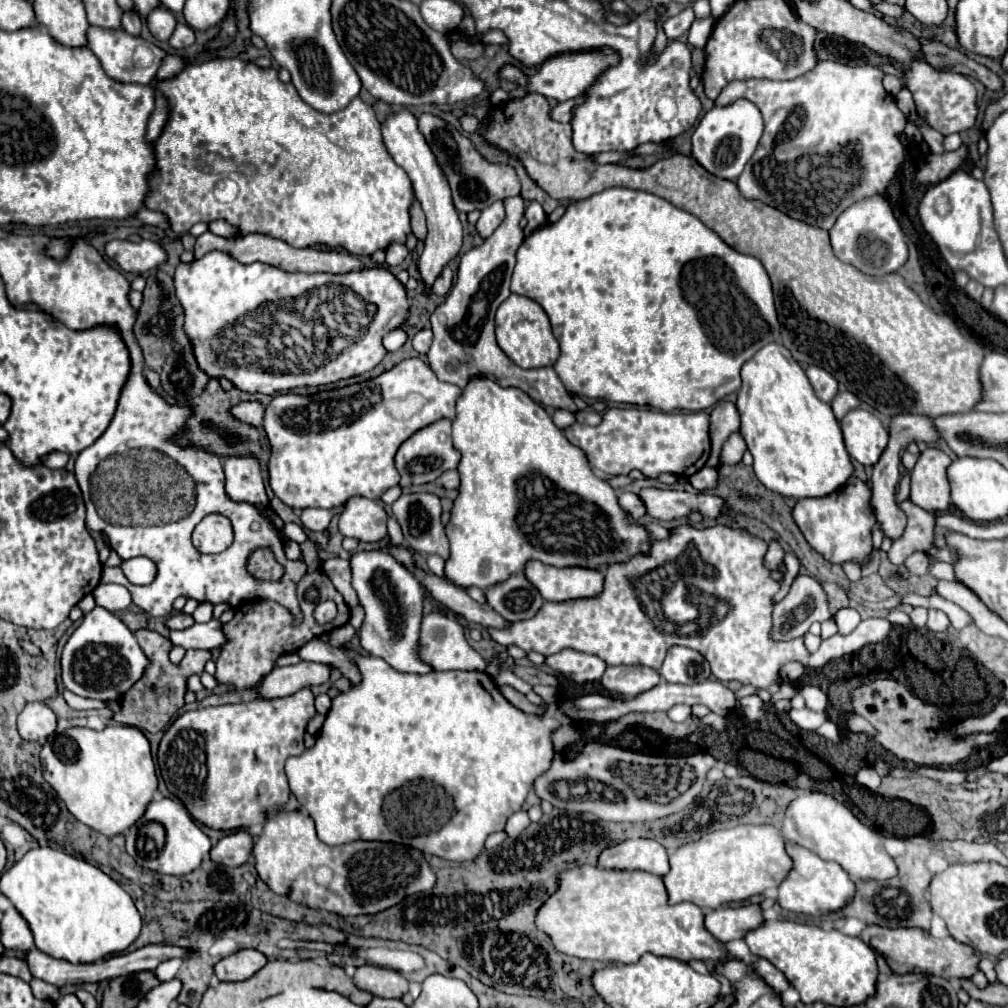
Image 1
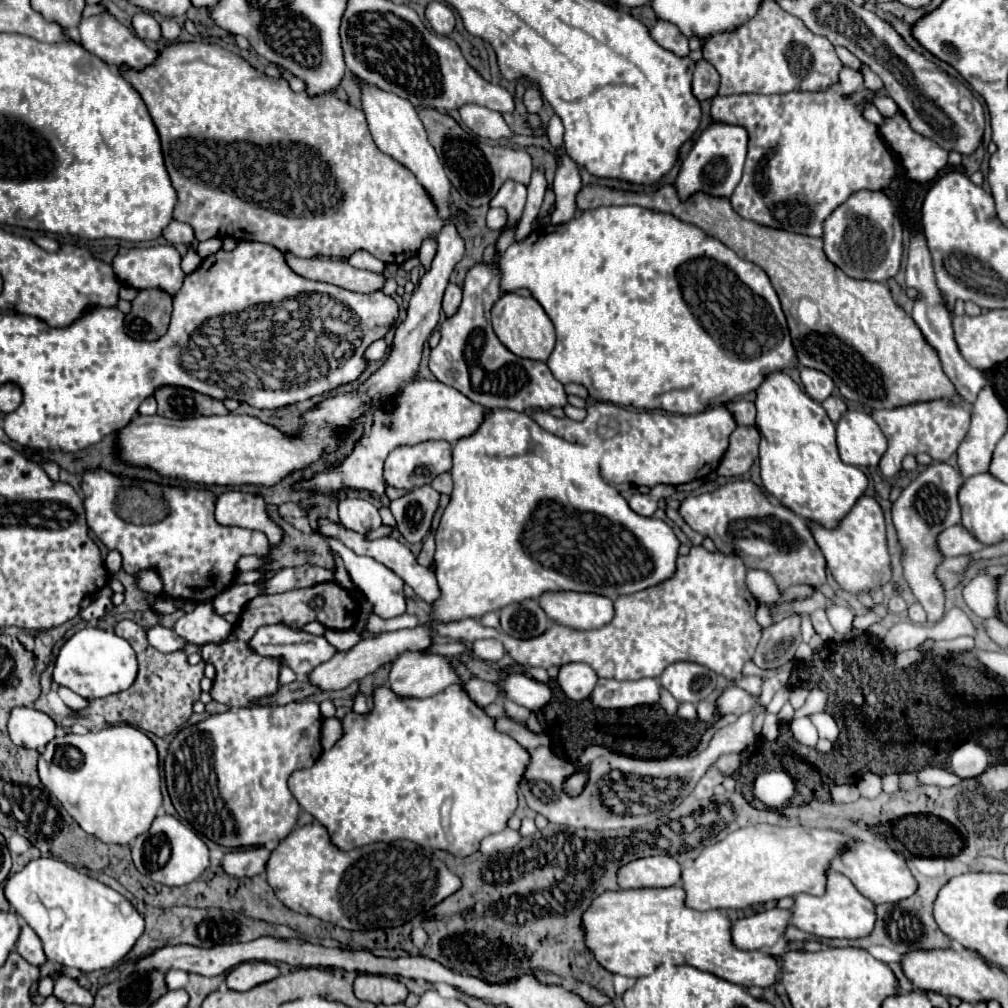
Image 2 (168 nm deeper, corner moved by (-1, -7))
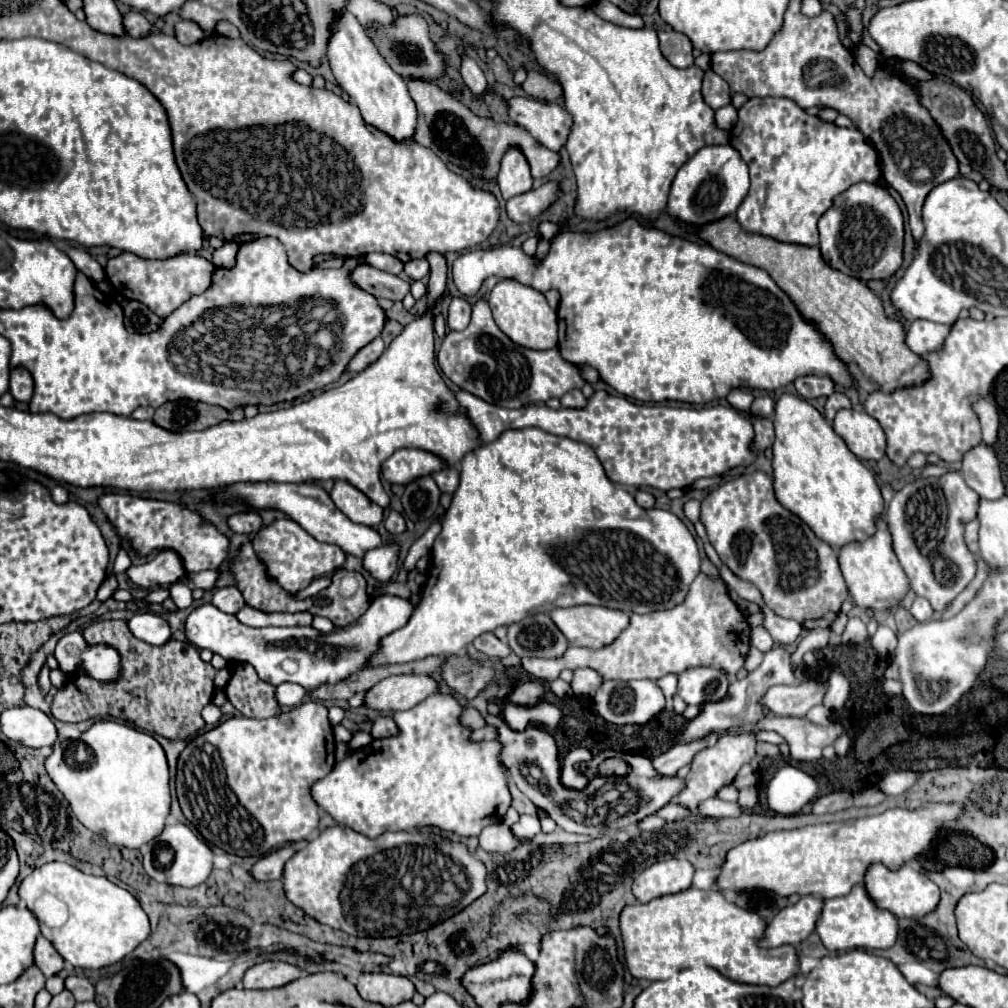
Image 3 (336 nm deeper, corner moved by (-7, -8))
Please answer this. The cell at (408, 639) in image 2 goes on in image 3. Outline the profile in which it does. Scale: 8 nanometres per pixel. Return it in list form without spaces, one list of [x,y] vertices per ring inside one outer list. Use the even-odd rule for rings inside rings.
[[[519,429],[519,431],[505,431],[497,441],[485,443],[477,447],[475,451],[467,453],[461,461],[461,483],[453,495],[451,507],[445,513],[443,529],[433,545],[431,551],[431,567],[427,581],[421,589],[419,605],[415,607],[413,617],[405,627],[399,631],[387,635],[381,641],[381,649],[371,657],[369,665],[385,665],[385,663],[407,663],[415,659],[425,659],[429,655],[453,655],[459,653],[465,645],[473,643],[483,633],[495,631],[501,625],[519,623],[525,617],[537,615],[537,613],[551,613],[557,607],[575,607],[575,605],[601,605],[625,613],[653,613],[653,611],[665,611],[673,609],[675,605],[683,603],[693,579],[701,573],[701,555],[697,549],[697,543],[691,535],[691,531],[685,527],[685,523],[665,509],[643,509],[635,503],[635,499],[619,485],[611,483],[603,471],[603,465],[599,465],[599,459],[595,457],[595,451],[589,445],[583,445],[579,441],[571,441],[567,437],[557,437],[551,433],[545,433],[541,429]]]

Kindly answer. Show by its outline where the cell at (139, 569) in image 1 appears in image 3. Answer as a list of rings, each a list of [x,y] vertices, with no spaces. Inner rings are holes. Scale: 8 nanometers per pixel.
[[[177,581],[177,583],[171,585],[171,599],[175,601],[175,605],[177,605],[179,609],[187,609],[187,607],[193,603],[191,589],[189,589],[185,583],[181,583],[181,581]]]

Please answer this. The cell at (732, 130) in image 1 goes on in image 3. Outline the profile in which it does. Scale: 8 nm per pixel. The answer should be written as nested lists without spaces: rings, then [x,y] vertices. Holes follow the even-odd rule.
[[[731,145],[703,147],[677,171],[669,191],[667,213],[669,217],[699,229],[727,215],[735,215],[741,201],[747,197],[747,191],[749,191],[749,171],[747,165],[743,165],[739,153]]]

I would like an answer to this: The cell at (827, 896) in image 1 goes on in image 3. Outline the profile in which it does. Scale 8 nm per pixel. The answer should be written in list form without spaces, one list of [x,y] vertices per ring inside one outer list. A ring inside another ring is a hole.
[[[855,885],[849,895],[827,899],[823,915],[817,923],[817,933],[829,951],[849,951],[849,949],[889,949],[897,941],[897,917],[885,909],[879,909],[867,895],[863,885]]]

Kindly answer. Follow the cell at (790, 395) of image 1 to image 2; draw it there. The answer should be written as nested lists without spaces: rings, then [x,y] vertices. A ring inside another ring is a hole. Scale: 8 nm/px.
[[[775,370],[765,376],[765,380],[755,390],[755,408],[757,418],[755,426],[761,436],[769,442],[767,446],[759,446],[759,466],[761,466],[761,482],[767,494],[775,496],[785,508],[793,510],[801,518],[817,520],[827,528],[835,528],[841,516],[849,512],[849,508],[857,502],[857,498],[867,488],[867,476],[851,464],[843,464],[835,444],[835,424],[829,420],[827,412],[819,402],[809,398],[805,390],[783,370]]]

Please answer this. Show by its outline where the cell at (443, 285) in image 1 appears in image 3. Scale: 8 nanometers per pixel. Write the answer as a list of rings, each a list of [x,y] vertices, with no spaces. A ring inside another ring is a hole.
[[[453,299],[449,305],[449,317],[447,327],[451,331],[463,331],[471,321],[471,305],[465,299]]]

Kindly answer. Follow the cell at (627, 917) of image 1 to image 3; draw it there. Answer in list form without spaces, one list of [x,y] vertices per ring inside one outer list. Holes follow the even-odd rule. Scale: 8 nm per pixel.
[[[687,889],[683,893],[657,897],[647,905],[635,903],[627,905],[621,913],[621,931],[625,943],[625,957],[633,977],[647,979],[647,981],[661,981],[671,977],[673,973],[693,967],[693,965],[709,965],[717,969],[721,975],[729,977],[737,983],[751,983],[751,985],[781,985],[789,977],[797,975],[799,969],[799,955],[793,945],[781,945],[775,949],[767,949],[759,945],[759,937],[765,933],[765,919],[759,917],[755,911],[747,911],[735,903],[729,903],[719,891],[699,891]]]

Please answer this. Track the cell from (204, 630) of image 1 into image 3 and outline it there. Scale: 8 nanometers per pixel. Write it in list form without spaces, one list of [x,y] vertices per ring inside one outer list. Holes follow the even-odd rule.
[[[135,613],[131,619],[127,619],[127,627],[137,639],[151,645],[163,645],[171,639],[169,623],[155,613]]]

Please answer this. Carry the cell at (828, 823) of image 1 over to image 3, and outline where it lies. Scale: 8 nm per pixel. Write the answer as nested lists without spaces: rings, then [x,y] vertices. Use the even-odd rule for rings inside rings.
[[[871,865],[865,877],[865,889],[881,909],[891,911],[899,919],[925,917],[939,905],[939,887],[921,871],[915,871],[911,865],[903,865],[899,871],[889,871],[883,865]]]

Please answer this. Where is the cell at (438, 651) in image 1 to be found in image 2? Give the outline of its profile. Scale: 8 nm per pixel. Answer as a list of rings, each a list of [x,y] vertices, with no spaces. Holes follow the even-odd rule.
[[[429,648],[399,654],[389,674],[389,686],[393,692],[409,698],[427,698],[451,684],[461,684],[451,658],[435,654]]]

